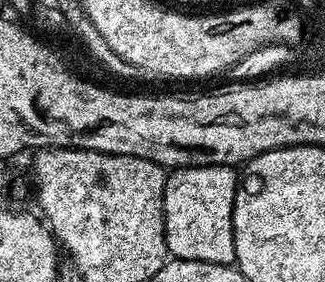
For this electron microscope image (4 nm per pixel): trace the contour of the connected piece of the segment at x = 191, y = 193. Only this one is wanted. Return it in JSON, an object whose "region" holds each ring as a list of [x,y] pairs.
{"region":[[[198,164],[168,173],[165,181],[165,237],[170,257],[212,264],[233,264],[233,207],[239,172],[227,164]]]}

